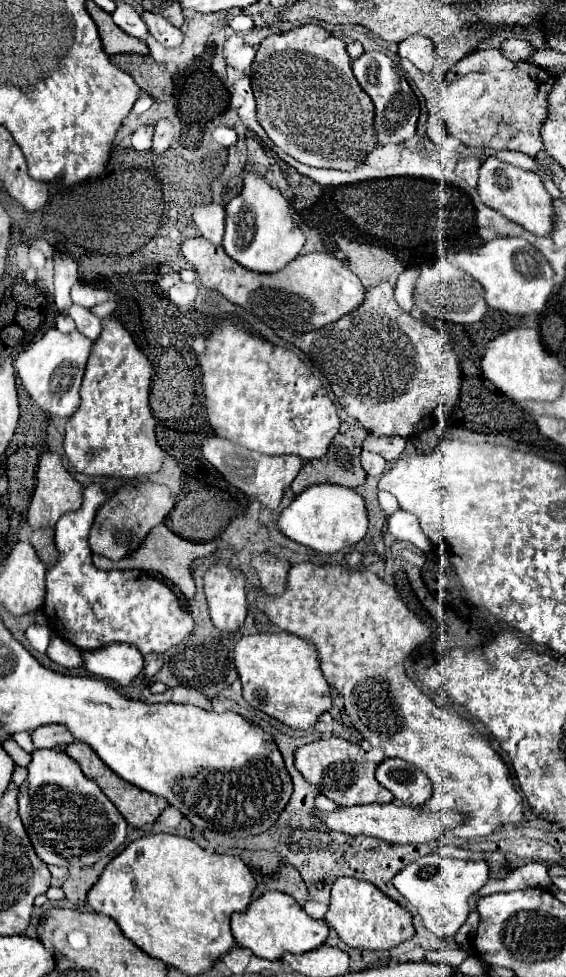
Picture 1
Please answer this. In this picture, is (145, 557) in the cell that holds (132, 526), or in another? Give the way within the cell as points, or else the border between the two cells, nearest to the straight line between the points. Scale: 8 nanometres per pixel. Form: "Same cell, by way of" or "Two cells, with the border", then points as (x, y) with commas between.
Two cells, with the border (93, 555), (100, 555), (113, 561), (130, 557), (142, 547), (148, 534), (156, 526), (163, 523)

